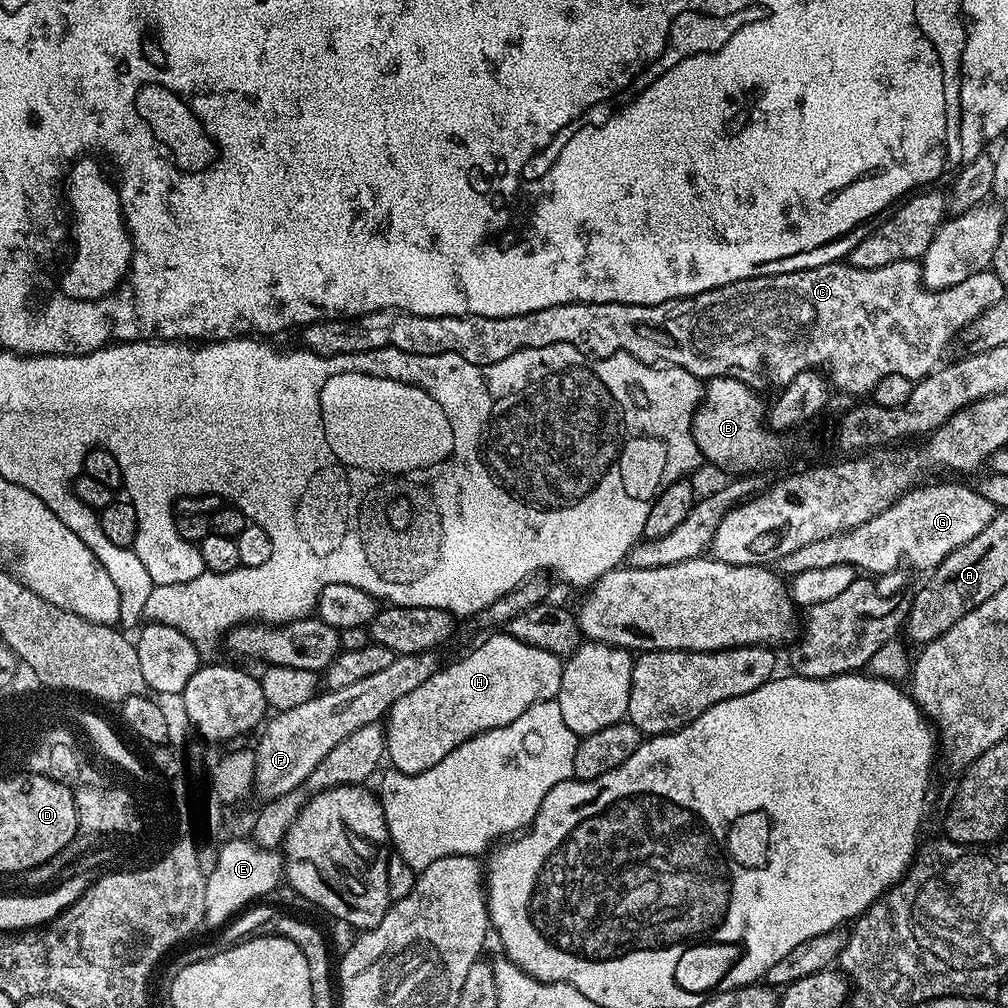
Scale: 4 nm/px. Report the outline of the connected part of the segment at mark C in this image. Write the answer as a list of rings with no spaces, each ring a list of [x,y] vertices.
[[[903,260],[902,262],[890,262],[890,266],[878,266],[874,270],[862,270],[847,262],[837,262],[818,266],[817,268],[807,268],[801,272],[791,272],[790,274],[778,274],[777,276],[763,276],[762,278],[746,278],[742,282],[730,282],[721,288],[706,290],[697,296],[681,296],[671,298],[661,304],[563,304],[562,306],[550,306],[546,310],[534,310],[530,314],[521,316],[507,316],[506,318],[486,318],[485,316],[419,316],[409,312],[397,312],[389,310],[387,312],[371,312],[361,316],[345,316],[339,320],[320,320],[317,324],[309,324],[303,329],[303,347],[309,352],[316,352],[319,356],[337,356],[338,354],[362,354],[370,350],[379,348],[397,348],[403,352],[414,354],[415,356],[433,356],[434,354],[446,354],[453,352],[466,362],[471,364],[493,364],[502,362],[502,358],[510,358],[523,348],[541,348],[542,346],[554,346],[555,344],[569,344],[578,351],[583,352],[589,358],[599,358],[602,356],[612,356],[616,352],[626,352],[636,360],[641,360],[644,364],[653,366],[671,366],[681,368],[690,374],[694,374],[702,382],[729,376],[730,378],[742,382],[746,386],[757,390],[764,388],[784,389],[787,384],[803,371],[812,369],[820,370],[823,364],[832,367],[830,373],[830,384],[837,392],[849,392],[856,398],[864,398],[872,393],[874,386],[886,378],[886,374],[902,374],[902,378],[910,378],[918,381],[936,371],[938,365],[945,359],[944,351],[948,348],[948,343],[952,339],[959,337],[968,325],[972,324],[990,306],[994,306],[999,300],[1005,299],[1006,289],[997,278],[996,273],[985,270],[966,278],[966,282],[958,282],[958,286],[950,286],[942,290],[934,291],[924,285],[924,279],[920,277],[920,264],[915,260]]]

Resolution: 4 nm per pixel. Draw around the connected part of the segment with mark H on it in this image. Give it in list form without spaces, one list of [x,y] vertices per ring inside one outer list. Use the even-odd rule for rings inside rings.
[[[492,634],[484,640],[469,656],[464,656],[461,660],[456,660],[453,664],[441,667],[430,678],[426,678],[426,682],[422,686],[418,686],[418,690],[410,690],[410,694],[406,694],[402,698],[398,698],[398,702],[394,702],[388,710],[386,717],[386,733],[387,733],[387,751],[386,756],[390,761],[391,767],[398,772],[405,772],[413,776],[419,772],[430,770],[430,766],[434,766],[438,762],[442,762],[442,758],[446,758],[446,754],[450,754],[450,750],[454,750],[462,742],[466,742],[470,738],[474,738],[478,734],[482,734],[486,730],[494,730],[498,726],[506,726],[510,722],[514,722],[514,718],[518,718],[518,714],[522,714],[530,706],[534,706],[543,700],[555,700],[558,694],[558,686],[562,686],[562,670],[564,669],[561,657],[548,653],[546,650],[539,649],[535,646],[526,645],[517,638],[507,634]]]

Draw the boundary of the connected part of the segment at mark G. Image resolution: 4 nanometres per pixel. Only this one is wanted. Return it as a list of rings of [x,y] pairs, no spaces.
[[[932,483],[911,488],[889,508],[882,510],[882,514],[874,514],[870,522],[862,522],[862,526],[821,538],[819,542],[809,542],[791,554],[782,554],[774,565],[776,575],[791,578],[806,570],[851,564],[861,573],[873,572],[873,577],[879,578],[887,572],[897,571],[904,556],[912,568],[937,568],[951,552],[958,550],[958,546],[966,546],[970,538],[982,534],[996,517],[998,509],[975,487]]]

